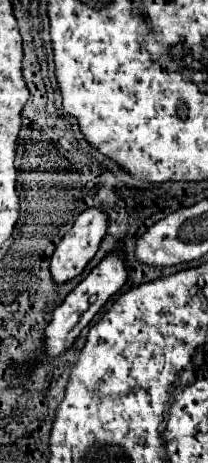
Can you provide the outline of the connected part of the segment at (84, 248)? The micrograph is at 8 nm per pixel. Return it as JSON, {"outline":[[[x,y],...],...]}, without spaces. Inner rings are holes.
{"outline":[[[89,208],[75,220],[73,228],[63,236],[51,258],[53,280],[63,284],[83,272],[95,256],[107,232],[107,214],[103,208]]]}

